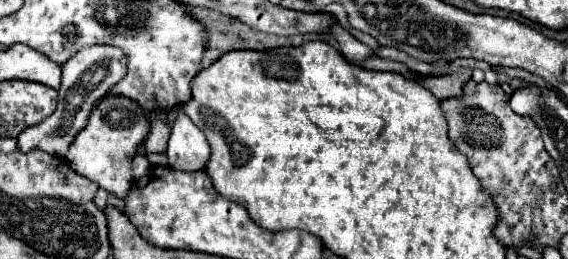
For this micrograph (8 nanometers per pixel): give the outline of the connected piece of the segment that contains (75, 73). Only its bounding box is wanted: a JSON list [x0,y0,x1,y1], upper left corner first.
[17,45,127,157]

